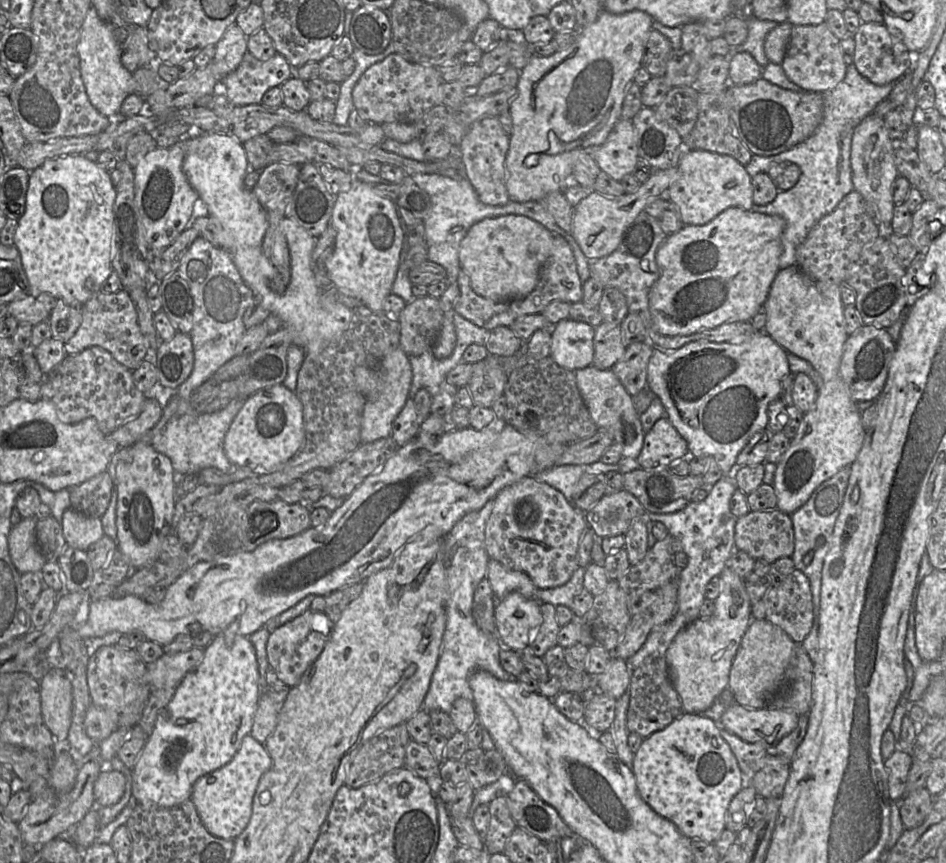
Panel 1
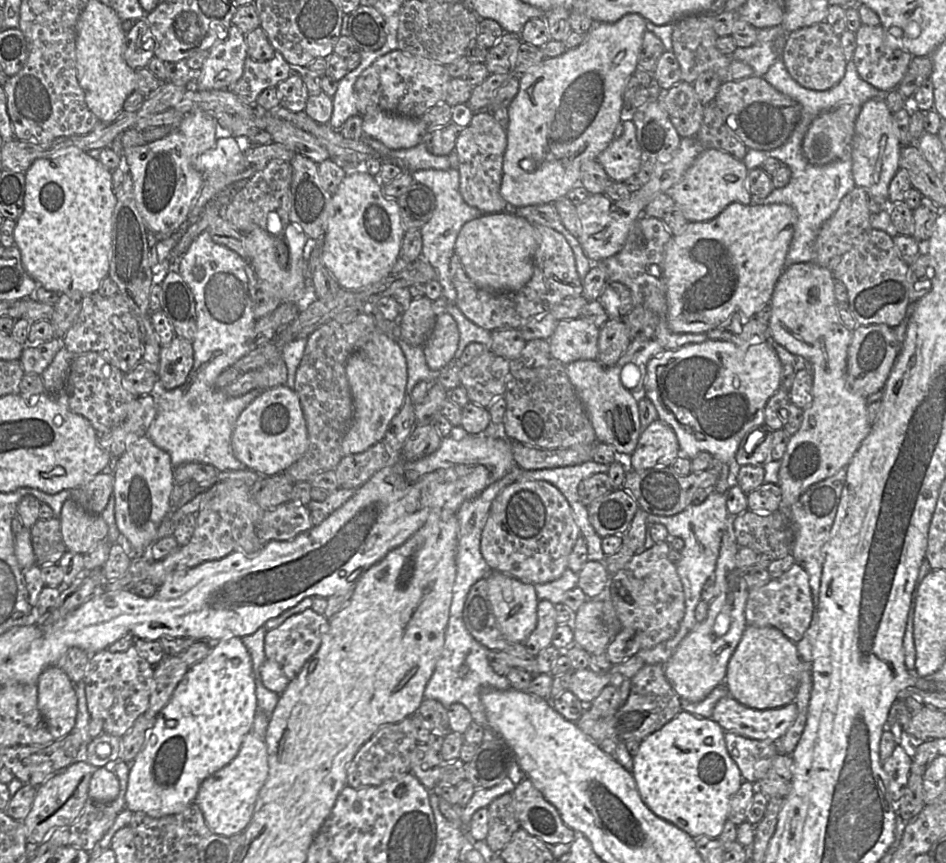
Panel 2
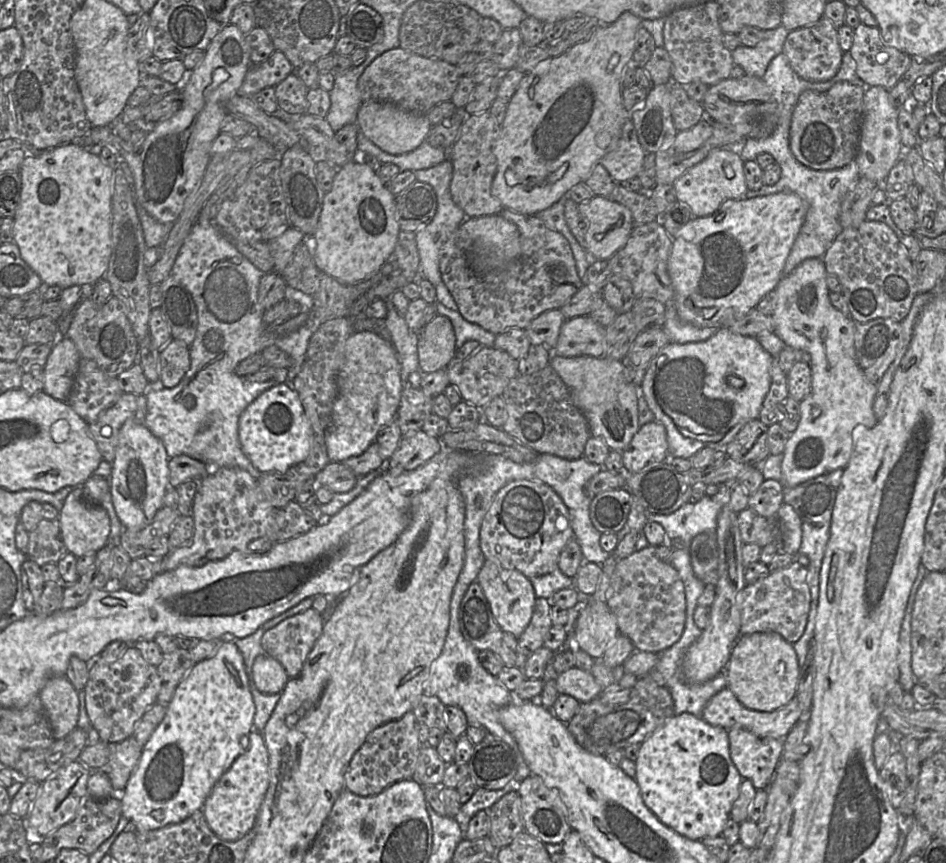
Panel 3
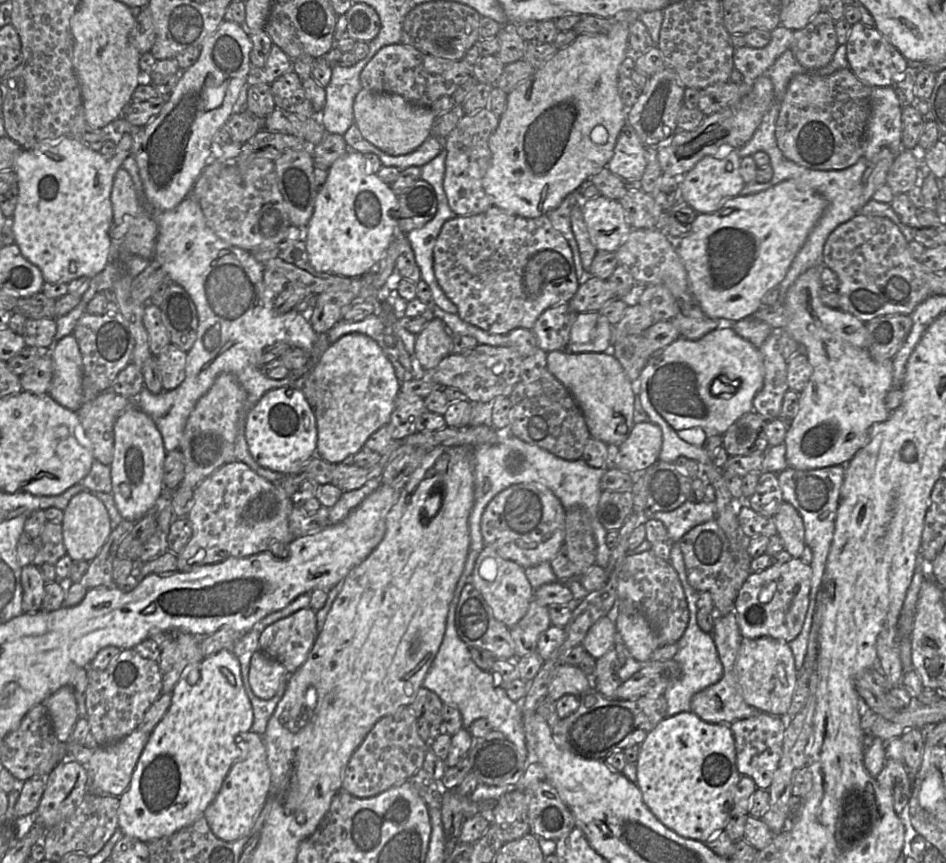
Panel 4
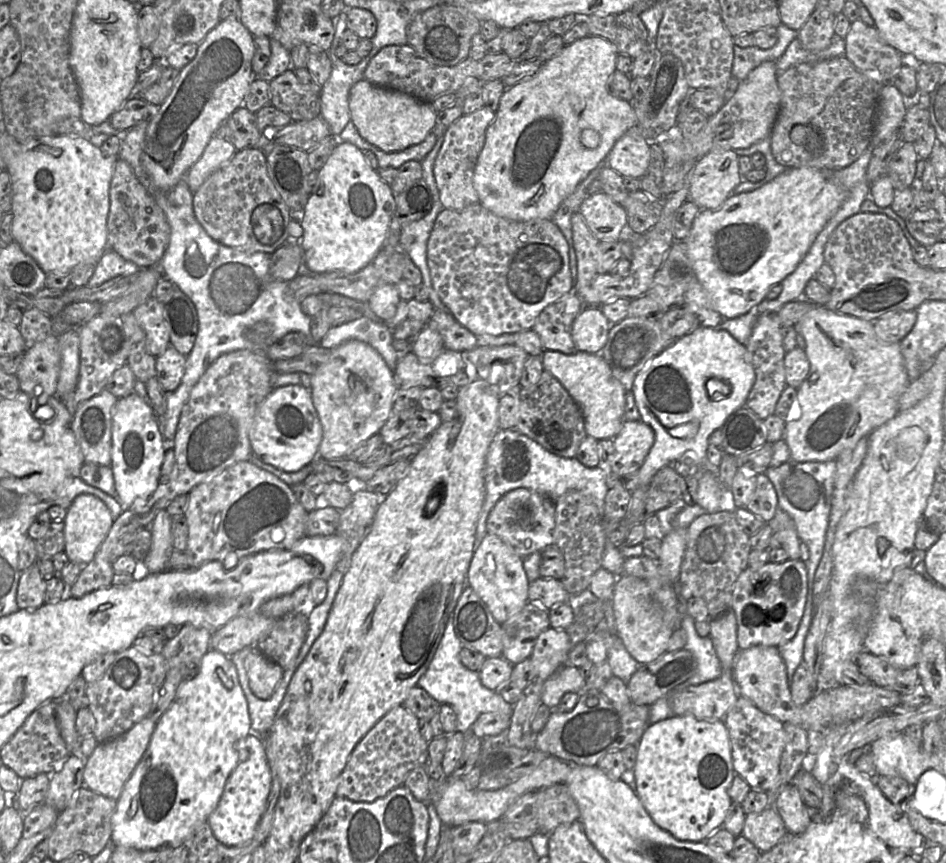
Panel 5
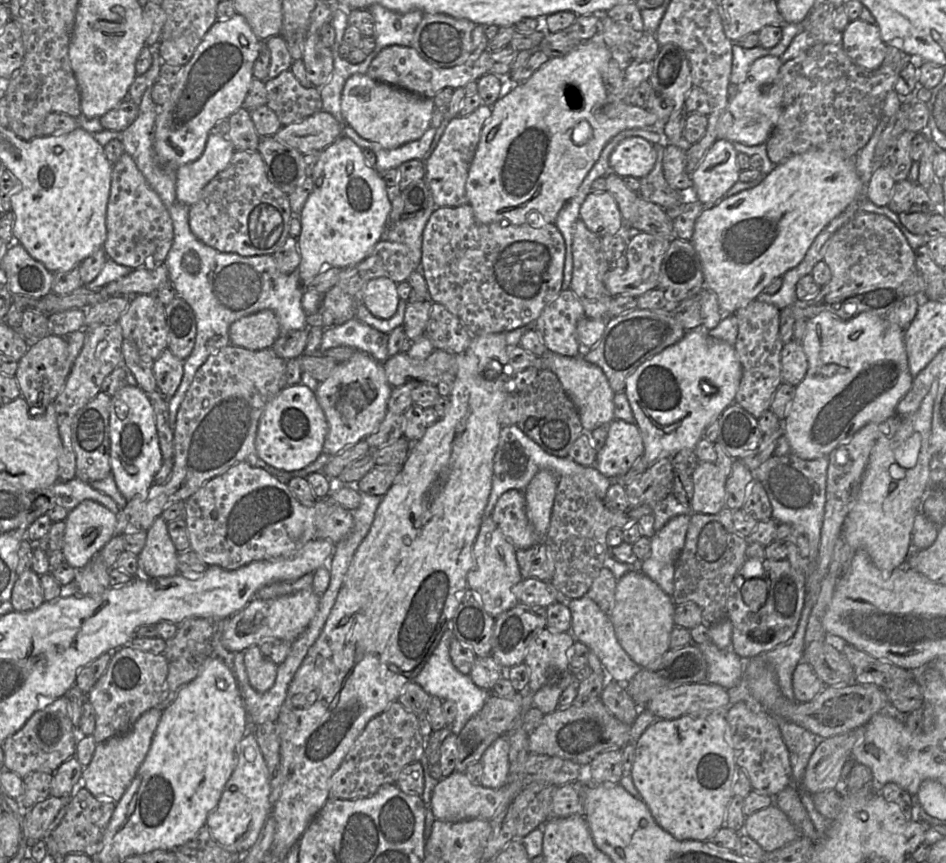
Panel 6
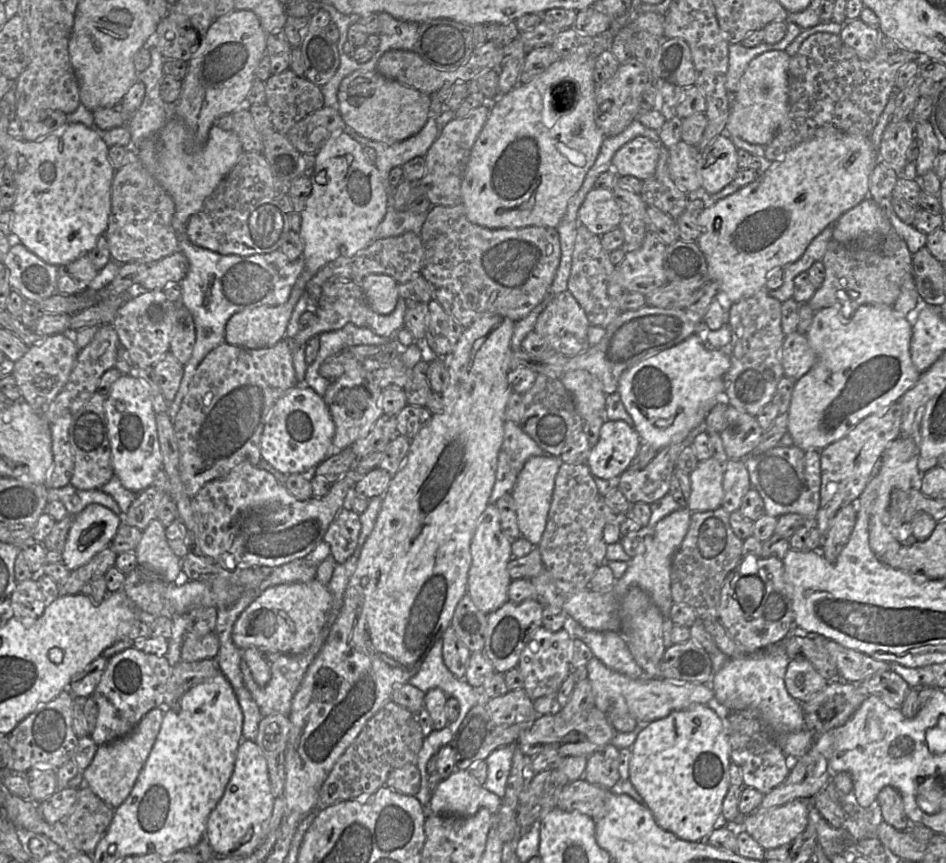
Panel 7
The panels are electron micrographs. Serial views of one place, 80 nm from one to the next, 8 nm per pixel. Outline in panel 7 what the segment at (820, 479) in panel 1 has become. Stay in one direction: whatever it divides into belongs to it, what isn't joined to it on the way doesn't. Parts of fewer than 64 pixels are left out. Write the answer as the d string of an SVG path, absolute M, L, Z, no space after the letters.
M861 305L850 319L844 318L836 307L827 307L815 312L812 323L806 337L809 346L816 355L816 363L811 370L798 379L794 384L794 390L788 410L788 433L792 436L793 443L798 448L808 451L821 451L833 442L845 437L857 424L868 416L882 413L893 403L912 388L920 378L921 373L916 369L911 359L910 342L912 338L912 317L906 317L894 310L893 306L887 305Z

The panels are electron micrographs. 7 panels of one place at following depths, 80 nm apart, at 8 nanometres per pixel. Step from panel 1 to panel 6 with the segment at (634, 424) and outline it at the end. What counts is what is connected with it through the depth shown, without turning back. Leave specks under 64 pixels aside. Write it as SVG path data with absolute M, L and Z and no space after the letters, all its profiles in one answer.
M547 351L543 356L543 369L550 370L559 378L565 392L575 404L584 432L608 425L614 418L614 395L615 392L602 371L594 364L587 362L581 355L567 357L558 353Z

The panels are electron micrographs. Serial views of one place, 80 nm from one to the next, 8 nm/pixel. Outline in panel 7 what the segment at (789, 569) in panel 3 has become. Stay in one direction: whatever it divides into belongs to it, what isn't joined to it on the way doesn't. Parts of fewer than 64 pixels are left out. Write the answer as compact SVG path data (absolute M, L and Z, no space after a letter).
M760 556L755 561L755 567L757 567L758 569L758 575L753 576L758 576L765 584L765 593L758 608L752 613L746 613L742 609L740 603L736 598L736 584L741 577L746 576L742 575L740 573L740 570L731 570L724 579L718 606L718 619L726 628L730 637L739 646L741 646L742 651L745 653L756 653L769 645L779 642L789 633L790 630L792 631L792 626L794 626L794 611L791 596L791 587L784 581L784 565L782 559L779 559L777 557L764 558Z

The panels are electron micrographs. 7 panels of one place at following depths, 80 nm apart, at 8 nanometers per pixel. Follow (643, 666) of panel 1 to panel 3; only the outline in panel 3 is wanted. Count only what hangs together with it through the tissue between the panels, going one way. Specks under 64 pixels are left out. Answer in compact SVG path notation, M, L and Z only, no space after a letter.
M648 673L638 677L626 703L604 704L598 697L590 702L580 703L577 713L566 725L580 747L592 754L604 755L623 750L631 744L642 744L674 715L670 691L667 687L658 685Z

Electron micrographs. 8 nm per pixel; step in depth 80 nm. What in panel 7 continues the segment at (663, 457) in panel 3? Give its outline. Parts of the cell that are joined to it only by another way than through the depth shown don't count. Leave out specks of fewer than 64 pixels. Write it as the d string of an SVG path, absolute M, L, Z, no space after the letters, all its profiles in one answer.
M605 420L599 440L591 448L586 465L594 477L616 480L638 454L642 440L634 427L622 420Z

